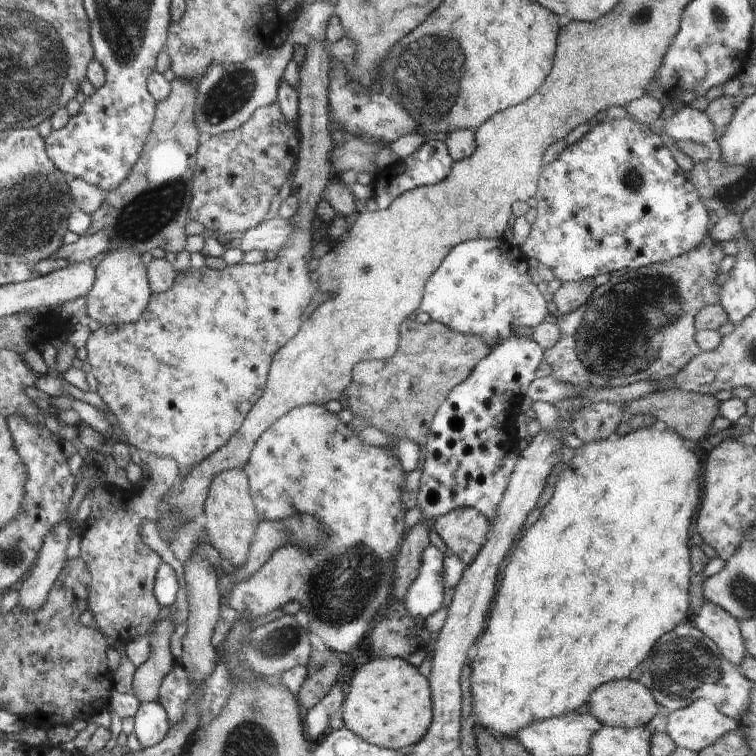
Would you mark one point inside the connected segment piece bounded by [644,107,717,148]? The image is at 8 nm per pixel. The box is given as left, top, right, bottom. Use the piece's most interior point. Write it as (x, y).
(690, 124)

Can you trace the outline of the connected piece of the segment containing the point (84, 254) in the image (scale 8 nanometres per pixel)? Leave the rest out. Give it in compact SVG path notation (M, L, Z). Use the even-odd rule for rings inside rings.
M104 232L80 235L76 242L65 244L53 254L56 258L64 258L70 262L88 263L92 258L110 249L110 240Z

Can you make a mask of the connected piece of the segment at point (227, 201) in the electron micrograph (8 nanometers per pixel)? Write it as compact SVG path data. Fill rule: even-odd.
M274 102L257 108L240 128L208 137L201 142L197 148L197 160L194 166L189 220L198 222L205 229L215 230L219 234L243 233L258 226L280 188L284 184L292 185L297 169L299 138L298 122L289 124L280 106Z

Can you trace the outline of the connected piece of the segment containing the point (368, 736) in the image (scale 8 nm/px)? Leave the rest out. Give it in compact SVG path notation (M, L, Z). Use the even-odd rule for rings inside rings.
M402 658L376 659L361 665L351 679L342 704L344 726L368 744L400 750L420 742L433 721L429 679Z

